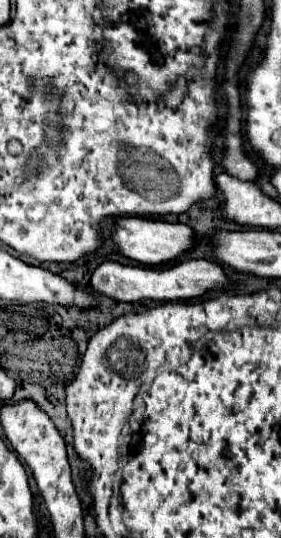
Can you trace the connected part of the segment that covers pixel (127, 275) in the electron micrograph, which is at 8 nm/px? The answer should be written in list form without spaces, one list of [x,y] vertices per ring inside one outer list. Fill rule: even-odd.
[[[185,260],[181,264],[169,268],[135,268],[121,266],[117,262],[103,262],[91,276],[91,286],[103,296],[115,298],[119,302],[139,302],[143,298],[151,298],[157,302],[177,302],[177,300],[193,300],[201,298],[209,290],[227,290],[231,288],[231,280],[227,278],[223,266],[209,260]]]

